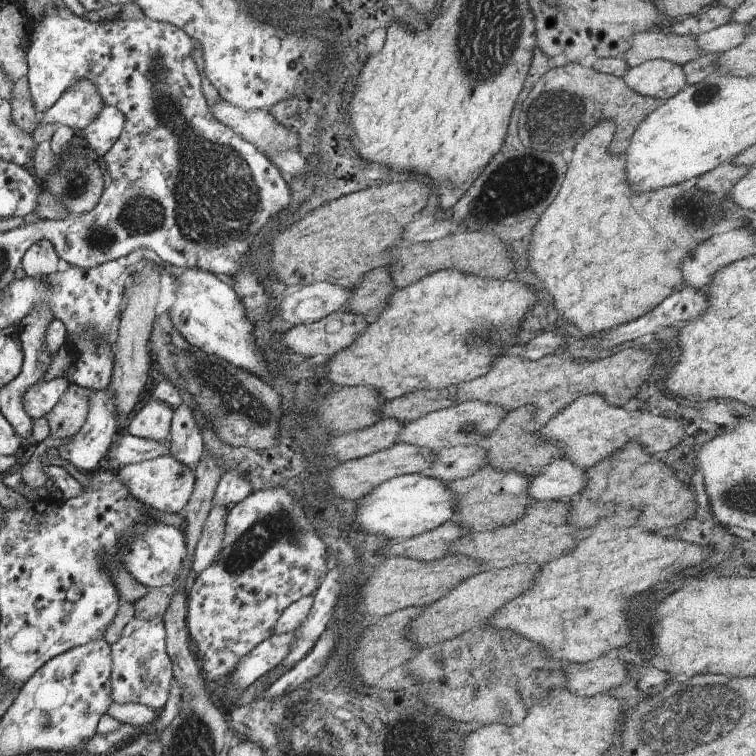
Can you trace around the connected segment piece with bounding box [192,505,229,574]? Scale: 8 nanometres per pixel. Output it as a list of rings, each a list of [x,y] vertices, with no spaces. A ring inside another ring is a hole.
[[[224,505],[211,507],[194,549],[192,568],[196,574],[204,572],[219,557],[225,535],[228,510],[229,508]]]

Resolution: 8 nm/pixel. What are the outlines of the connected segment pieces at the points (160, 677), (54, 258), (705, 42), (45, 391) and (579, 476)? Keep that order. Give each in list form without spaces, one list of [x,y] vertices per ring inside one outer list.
[[[161,616],[152,620],[134,617],[122,629],[118,642],[113,644],[113,699],[115,703],[143,703],[154,710],[163,708],[168,700],[172,662],[166,652],[165,621]]]
[[[41,240],[26,251],[22,268],[28,277],[42,281],[59,270],[60,262],[61,259],[56,255],[52,243]]]
[[[726,23],[707,33],[697,35],[697,44],[702,54],[726,53],[739,47],[751,33],[750,23]]]
[[[65,375],[53,380],[42,380],[29,386],[22,398],[22,404],[28,416],[34,421],[46,416],[58,404],[69,383]]]
[[[554,459],[539,475],[530,478],[529,495],[536,501],[569,500],[587,487],[587,470],[570,459]]]

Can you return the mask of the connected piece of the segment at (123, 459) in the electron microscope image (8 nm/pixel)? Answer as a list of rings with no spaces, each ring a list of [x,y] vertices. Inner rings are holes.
[[[128,433],[122,437],[118,437],[114,441],[117,446],[109,450],[104,462],[116,460],[120,464],[129,465],[130,463],[141,463],[170,454],[171,440],[170,438],[163,441],[156,439],[147,439],[144,437],[134,436]]]

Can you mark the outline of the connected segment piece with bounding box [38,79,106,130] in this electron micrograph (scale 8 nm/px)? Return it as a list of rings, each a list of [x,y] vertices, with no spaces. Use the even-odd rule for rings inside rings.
[[[78,79],[38,118],[40,124],[66,124],[84,130],[99,117],[104,106],[99,88],[90,79]]]

